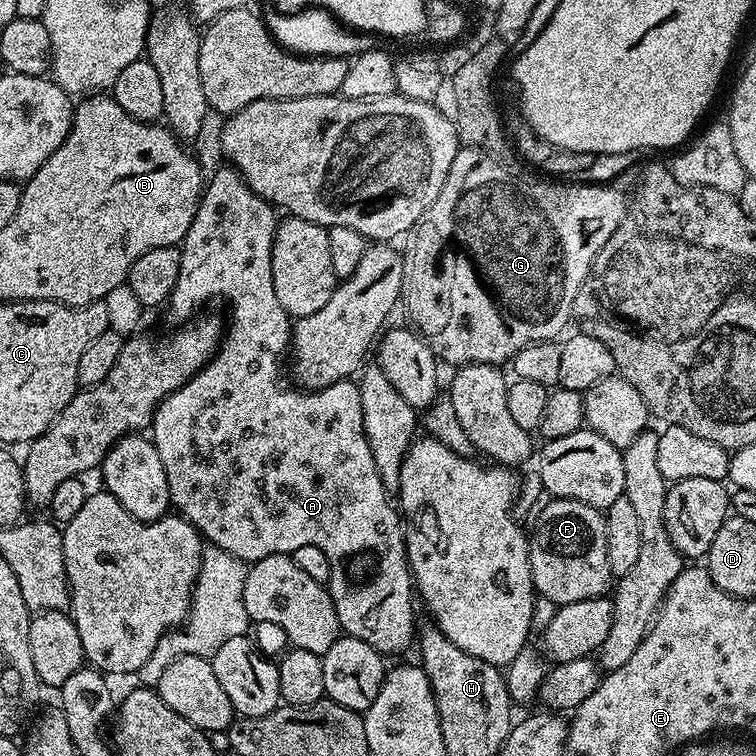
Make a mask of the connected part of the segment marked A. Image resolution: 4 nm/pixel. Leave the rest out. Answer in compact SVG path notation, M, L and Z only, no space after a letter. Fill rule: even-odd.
M223 167L218 169L213 176L211 173L201 195L198 210L194 214L194 222L190 222L190 230L184 235L180 248L180 277L166 305L166 311L168 311L169 318L173 320L173 325L179 326L191 321L203 309L200 307L207 300L212 300L217 296L218 299L228 303L233 320L233 324L227 325L226 335L221 339L212 361L201 372L194 374L191 380L185 382L177 392L171 392L156 407L156 413L150 425L150 439L158 450L158 458L162 458L162 470L166 470L166 482L172 499L171 507L184 519L189 520L211 547L220 548L233 555L234 558L245 562L255 562L267 556L291 554L294 550L298 550L298 546L318 546L318 550L322 550L322 554L326 554L328 559L326 587L332 596L341 629L347 635L366 642L366 646L370 646L375 652L381 654L404 652L411 644L413 647L414 637L418 632L416 612L412 609L414 581L412 570L408 566L406 531L404 532L403 526L400 525L401 513L397 505L393 501L393 505L388 501L391 500L390 494L384 489L382 478L378 478L378 466L374 466L374 454L370 454L370 442L366 442L366 434L362 426L360 385L347 379L339 380L337 384L331 384L319 390L288 388L287 382L284 381L284 372L286 376L285 360L292 343L293 321L288 311L282 306L282 302L278 302L278 294L274 294L274 278L272 277L272 247L278 223L278 212L273 205L248 188L247 182L235 168Z

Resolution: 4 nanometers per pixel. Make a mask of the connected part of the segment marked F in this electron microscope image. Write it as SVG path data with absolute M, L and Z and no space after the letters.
M552 498L547 502L528 536L532 584L537 593L543 599L545 596L552 606L605 595L613 587L614 577L610 562L606 562L604 512L577 500Z

